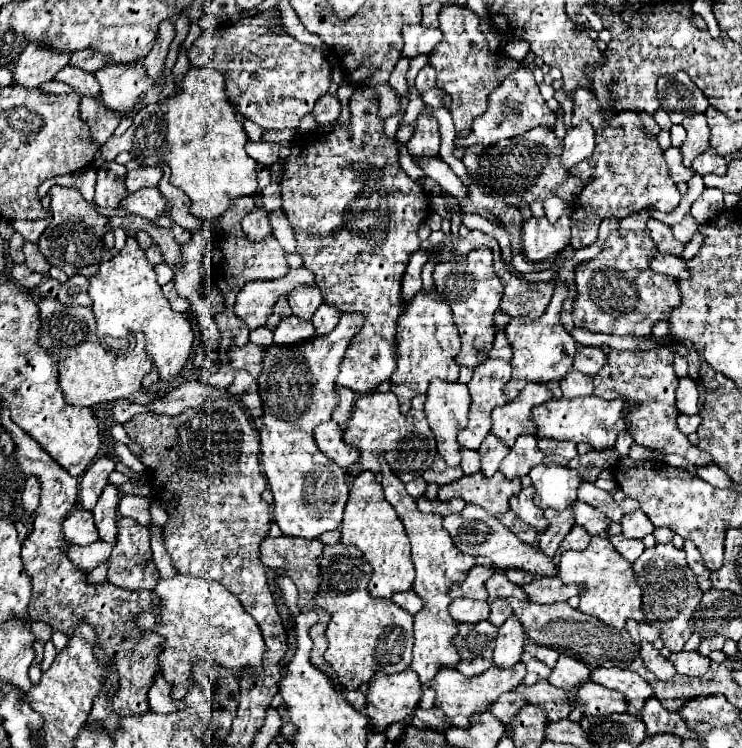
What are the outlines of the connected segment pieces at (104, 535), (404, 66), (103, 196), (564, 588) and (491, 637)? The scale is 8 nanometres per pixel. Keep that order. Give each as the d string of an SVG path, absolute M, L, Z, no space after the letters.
M107 484L99 496L97 506L93 508L95 524L99 530L99 536L103 542L115 542L117 540L117 504L119 504L121 492L117 486Z
M399 60L391 78L389 78L389 84L391 88L399 94L399 96L405 96L407 94L407 80L405 80L405 74L409 70L409 60Z
M103 162L97 172L95 186L95 204L101 208L119 208L123 196L127 196L125 188L127 168L117 162Z
M535 578L531 584L525 584L523 590L527 592L529 600L539 604L553 604L553 602L567 602L573 596L581 596L585 592L583 584L563 584L561 578Z
M489 620L477 624L461 624L455 636L455 646L459 648L459 656L463 660L493 658L495 636L497 626L493 626Z

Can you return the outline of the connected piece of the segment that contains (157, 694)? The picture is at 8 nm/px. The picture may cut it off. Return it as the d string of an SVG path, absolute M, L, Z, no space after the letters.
M159 674L149 690L149 706L153 712L157 714L169 714L169 712L177 712L179 704L171 698L171 686L167 684L167 680Z

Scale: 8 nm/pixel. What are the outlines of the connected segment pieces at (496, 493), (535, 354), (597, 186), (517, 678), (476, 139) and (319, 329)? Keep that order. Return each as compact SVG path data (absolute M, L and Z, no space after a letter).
M481 472L473 476L463 476L457 482L439 488L439 500L463 498L469 504L477 504L491 512L493 516L509 510L509 498L519 492L519 480L507 480L501 472L487 478Z
M555 282L555 294L548 305L547 312L537 318L537 320L521 320L521 318L513 318L507 328L507 340L513 348L513 374L511 380L505 386L505 396L507 400L515 400L517 394L525 388L525 384L529 382L537 382L537 384L545 384L551 380L561 380L571 368L573 368L573 356L577 352L577 342L573 340L571 334L565 332L565 328L559 322L559 312L563 310L563 303L568 297L563 282Z
M639 114L633 120L635 124L627 128L613 126L597 132L593 156L579 162L571 170L573 176L585 182L571 214L571 246L575 250L591 246L597 240L599 224L607 216L625 218L649 206L661 212L671 212L681 200L681 194L669 176L669 166L657 138L649 138L645 134Z
M519 662L515 664L513 668L489 668L487 672L483 672L481 676L477 678L465 678L461 672L457 670L449 670L449 668L443 668L439 672L439 676L435 676L433 680L433 688L437 692L437 708L441 708L453 726L459 726L459 728L469 728L469 720L473 714L481 714L481 712L487 712L489 706L493 702L497 702L497 698L503 694L503 692L511 692L511 688L523 684L523 678L525 678L527 670L525 670L525 664Z
M519 68L519 70L511 72L503 80L503 84L499 88L495 88L495 92L491 92L489 112L485 112L485 116L481 116L479 120L475 120L471 134L467 138L463 138L463 140L457 138L457 146L465 148L471 144L495 144L497 140L525 134L527 130L535 128L535 126L553 128L555 126L555 114L549 110L547 102L543 100L539 86L533 80L533 70Z
M321 304L315 318L311 318L317 336L329 334L339 324L339 318L341 318L341 312L337 308L333 308L331 304Z

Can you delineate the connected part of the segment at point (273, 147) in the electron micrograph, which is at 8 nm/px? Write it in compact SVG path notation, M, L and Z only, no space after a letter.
M247 142L247 152L253 156L253 160L259 160L261 164L273 164L279 158L279 144L271 142Z

